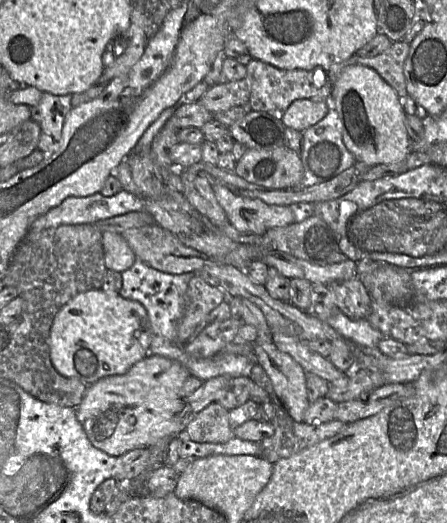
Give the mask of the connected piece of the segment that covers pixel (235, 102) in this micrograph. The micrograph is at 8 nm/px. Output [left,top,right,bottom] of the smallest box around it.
[198,79,250,113]

